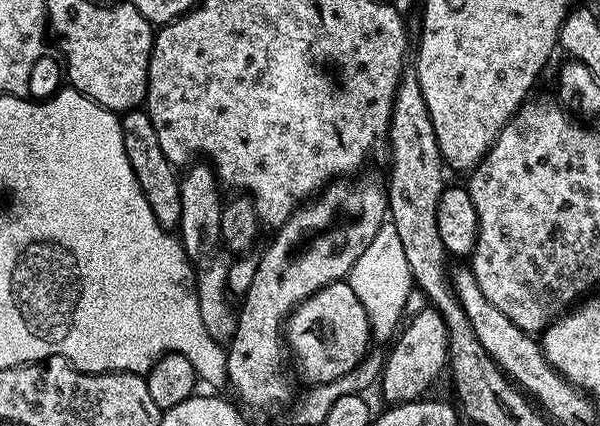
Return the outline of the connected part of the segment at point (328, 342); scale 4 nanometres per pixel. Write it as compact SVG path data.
M347 281L325 285L301 301L285 324L286 350L295 358L295 367L307 385L337 381L364 359L369 351L367 342L372 339L365 305Z

